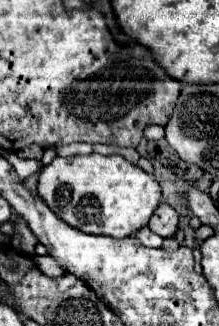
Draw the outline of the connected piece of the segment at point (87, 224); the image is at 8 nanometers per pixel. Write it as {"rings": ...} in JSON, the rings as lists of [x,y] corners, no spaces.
{"rings":[[[94,152],[88,156],[72,156],[72,158],[56,156],[48,166],[40,170],[38,196],[50,206],[50,210],[56,216],[60,216],[64,222],[68,222],[70,226],[82,232],[102,234],[102,236],[112,236],[112,238],[128,238],[148,224],[150,216],[160,204],[160,186],[152,174],[146,174],[140,166],[130,164],[126,158],[102,156]]]}

